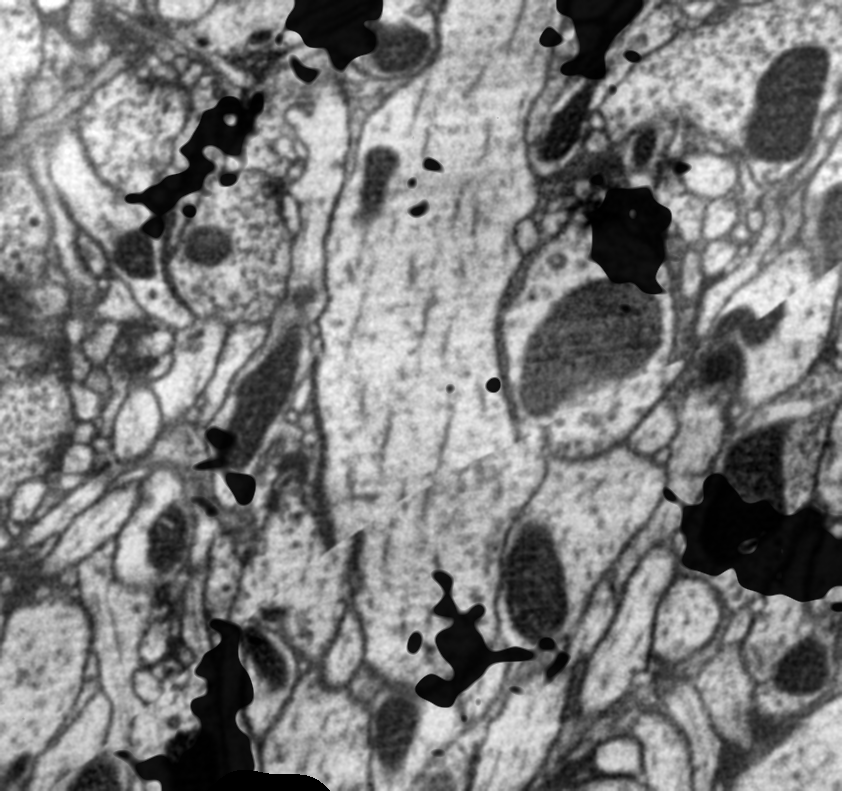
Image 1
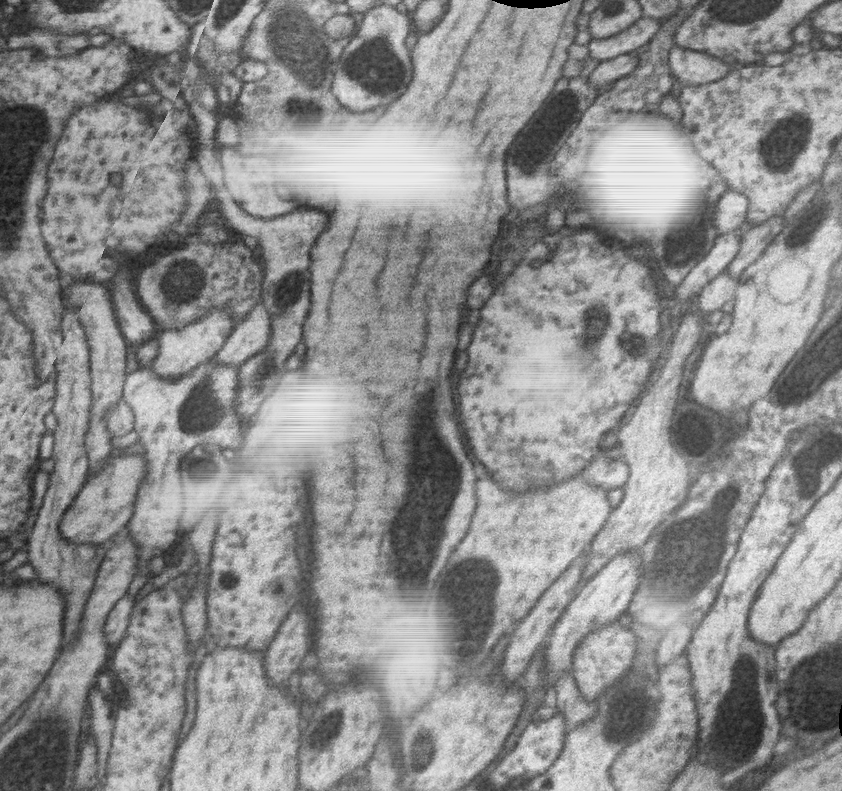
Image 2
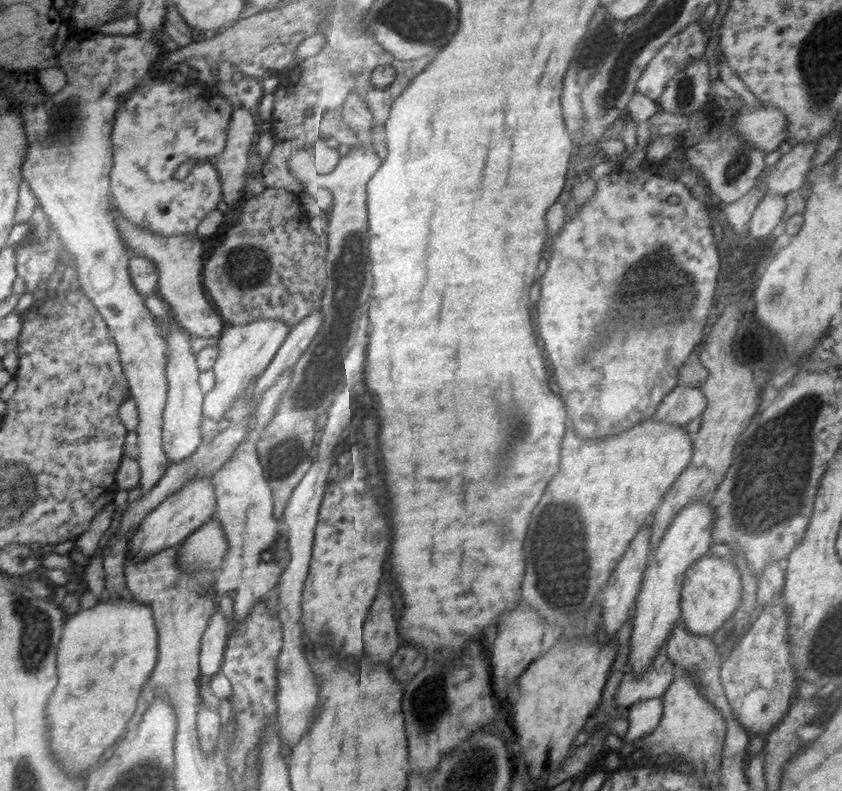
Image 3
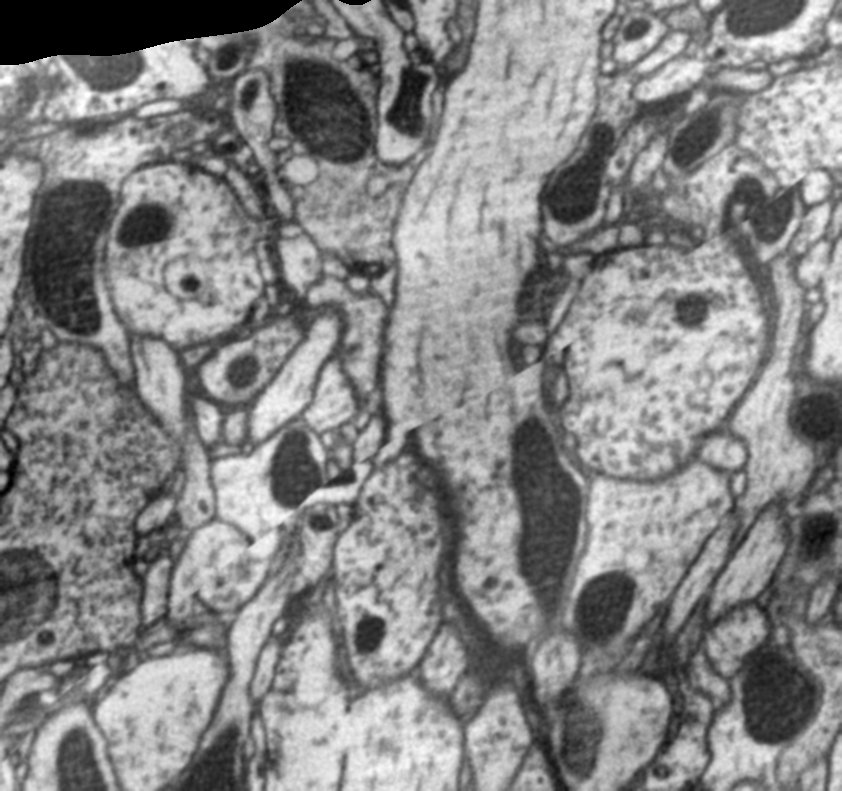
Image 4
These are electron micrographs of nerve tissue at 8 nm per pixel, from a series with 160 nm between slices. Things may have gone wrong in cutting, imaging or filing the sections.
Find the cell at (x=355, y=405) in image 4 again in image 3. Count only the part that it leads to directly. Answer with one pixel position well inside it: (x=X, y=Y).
(x=298, y=341)

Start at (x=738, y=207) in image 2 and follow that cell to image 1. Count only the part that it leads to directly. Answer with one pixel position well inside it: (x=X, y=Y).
(x=710, y=175)

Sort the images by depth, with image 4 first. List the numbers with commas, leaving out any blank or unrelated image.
4, 2, 3, 1

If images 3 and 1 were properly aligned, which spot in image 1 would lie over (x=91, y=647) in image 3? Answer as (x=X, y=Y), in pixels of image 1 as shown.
(x=37, y=622)

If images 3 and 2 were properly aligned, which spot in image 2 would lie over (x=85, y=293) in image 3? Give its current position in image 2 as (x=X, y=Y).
(x=7, y=314)

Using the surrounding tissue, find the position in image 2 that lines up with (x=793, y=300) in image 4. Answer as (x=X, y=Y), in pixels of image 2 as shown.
(x=701, y=311)

